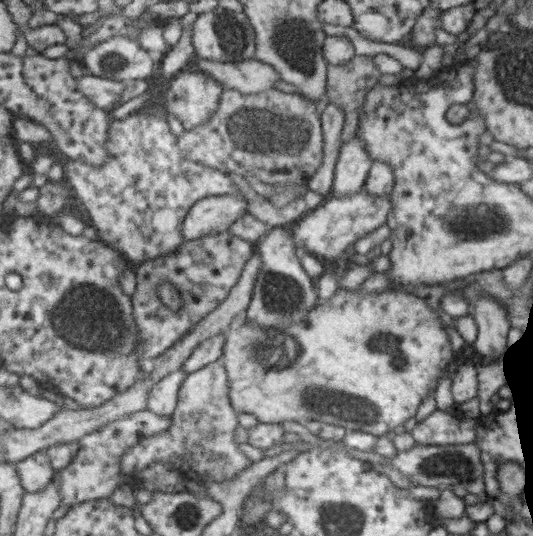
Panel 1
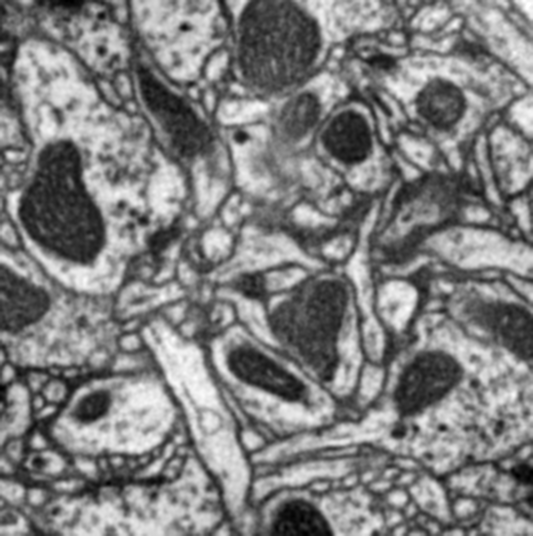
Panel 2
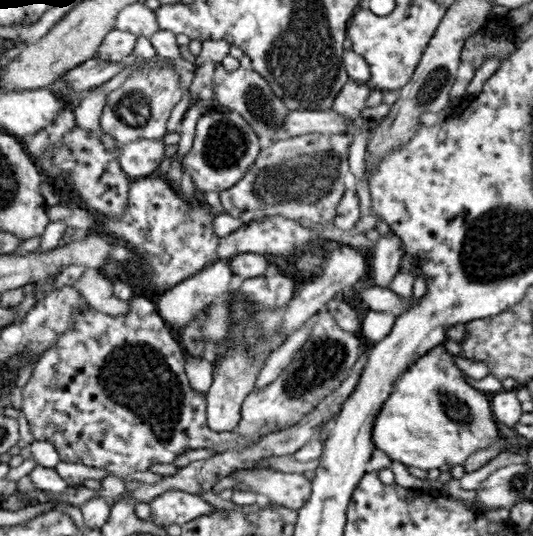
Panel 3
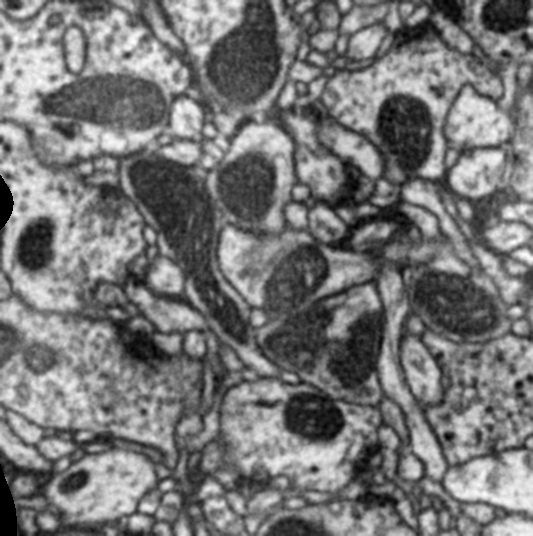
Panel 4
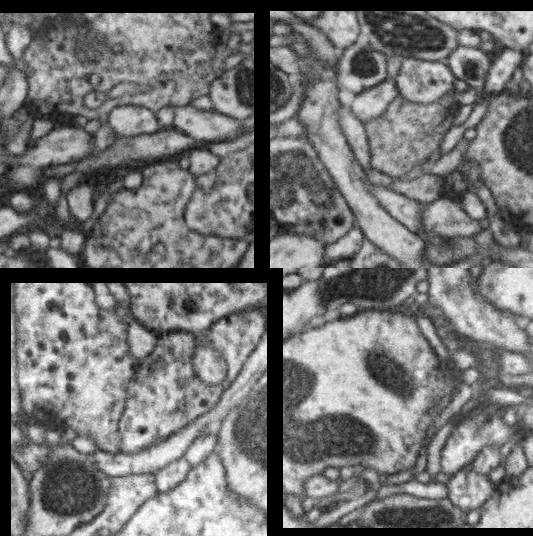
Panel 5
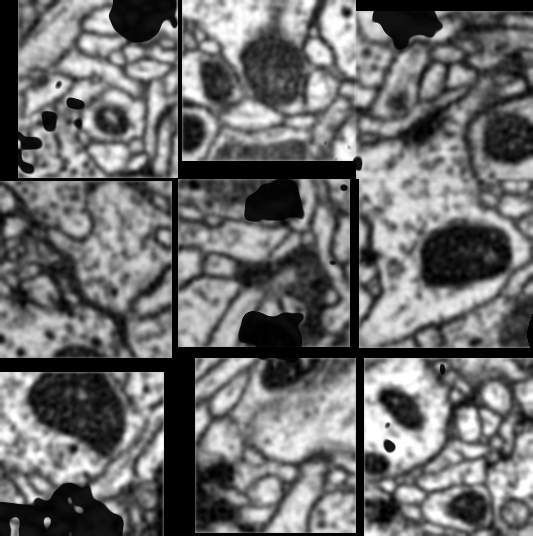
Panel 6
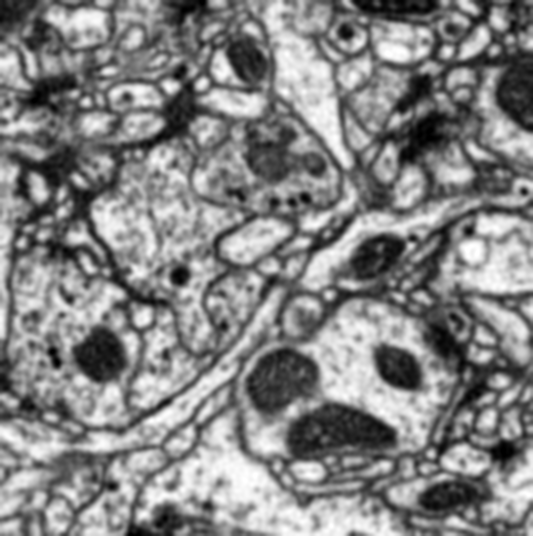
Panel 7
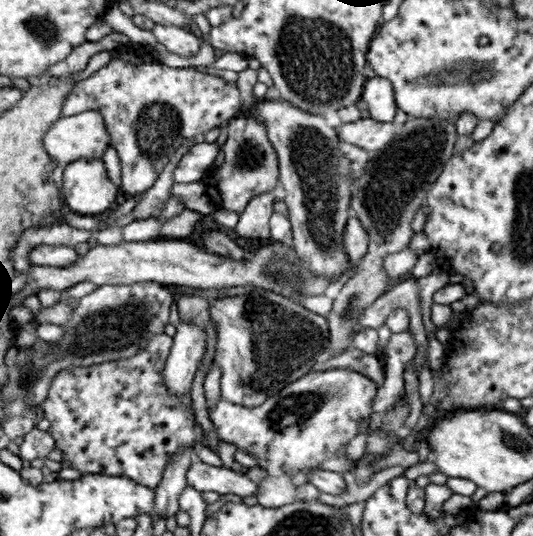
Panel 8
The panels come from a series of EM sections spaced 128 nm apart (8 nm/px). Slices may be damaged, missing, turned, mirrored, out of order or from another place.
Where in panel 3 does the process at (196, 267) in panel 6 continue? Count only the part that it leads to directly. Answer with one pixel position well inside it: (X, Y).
(178, 307)

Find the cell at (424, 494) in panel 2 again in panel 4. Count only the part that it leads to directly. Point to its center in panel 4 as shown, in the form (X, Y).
(423, 445)

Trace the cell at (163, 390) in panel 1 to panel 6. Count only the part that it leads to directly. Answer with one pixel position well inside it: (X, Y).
(157, 452)

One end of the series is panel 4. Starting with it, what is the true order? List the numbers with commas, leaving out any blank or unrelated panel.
4, 8, 2, 3, 6, 1, 7, 5

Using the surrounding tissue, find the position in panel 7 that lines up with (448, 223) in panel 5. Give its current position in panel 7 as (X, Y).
(437, 181)

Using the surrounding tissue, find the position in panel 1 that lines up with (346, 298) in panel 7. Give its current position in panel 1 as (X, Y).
(323, 268)

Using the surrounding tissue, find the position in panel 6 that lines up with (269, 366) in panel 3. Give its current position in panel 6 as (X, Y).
(242, 371)

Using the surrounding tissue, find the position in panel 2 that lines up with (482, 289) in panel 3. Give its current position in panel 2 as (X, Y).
(89, 275)

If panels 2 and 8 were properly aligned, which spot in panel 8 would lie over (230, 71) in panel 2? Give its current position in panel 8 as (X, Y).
(366, 94)

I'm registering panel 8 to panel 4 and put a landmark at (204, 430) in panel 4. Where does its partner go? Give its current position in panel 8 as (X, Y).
(397, 414)

